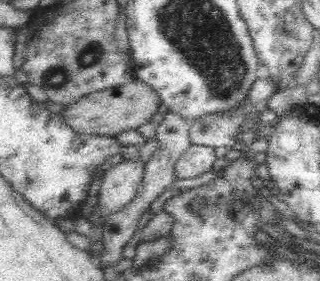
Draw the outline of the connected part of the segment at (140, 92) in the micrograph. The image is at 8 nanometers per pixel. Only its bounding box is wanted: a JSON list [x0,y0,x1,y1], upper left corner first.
[59,80,159,136]

